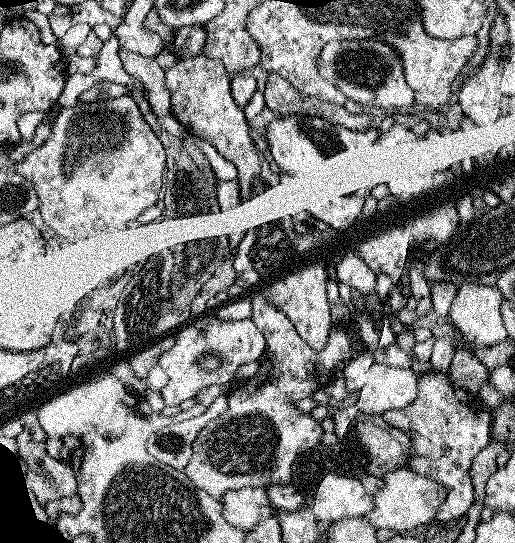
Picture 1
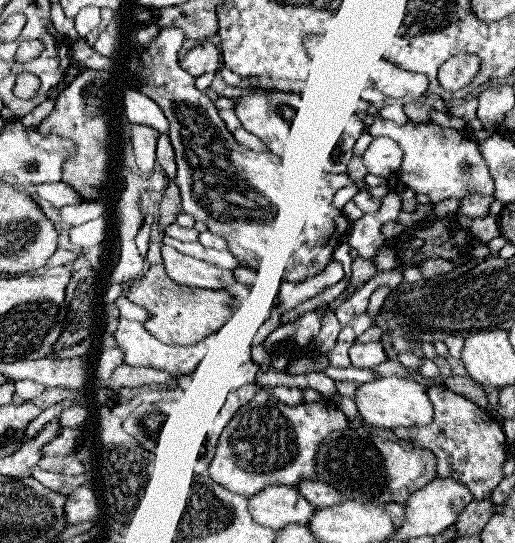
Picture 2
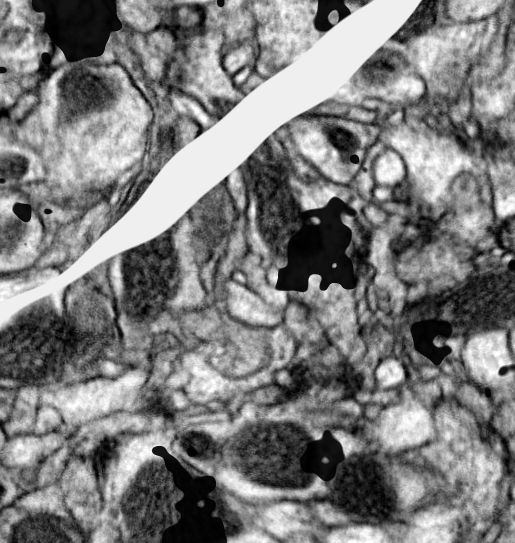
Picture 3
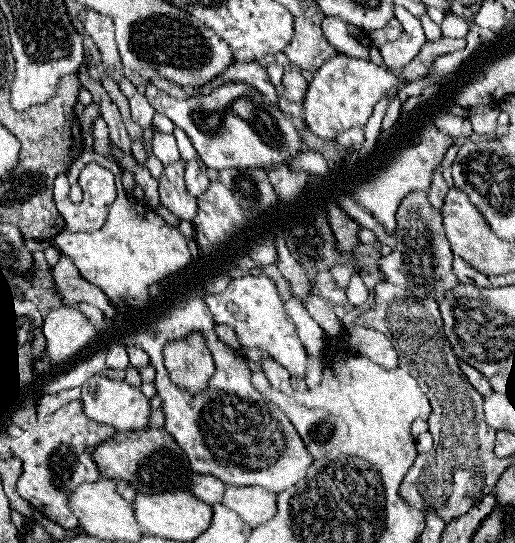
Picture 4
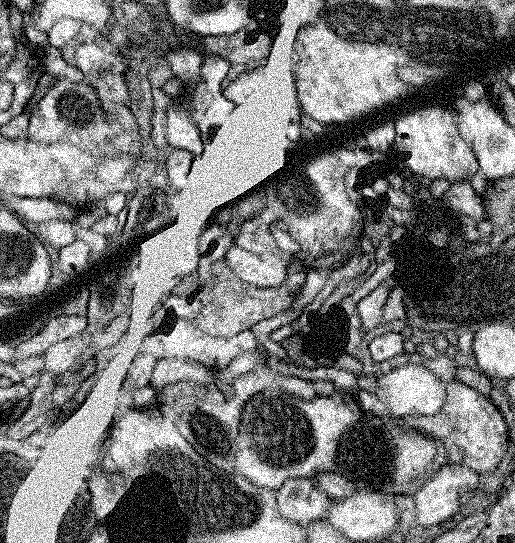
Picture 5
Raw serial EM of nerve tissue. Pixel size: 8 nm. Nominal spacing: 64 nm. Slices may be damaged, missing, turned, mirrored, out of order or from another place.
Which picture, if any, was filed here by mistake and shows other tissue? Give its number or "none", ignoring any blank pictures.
none

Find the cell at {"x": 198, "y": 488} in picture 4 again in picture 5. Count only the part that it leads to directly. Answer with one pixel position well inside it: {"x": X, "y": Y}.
{"x": 335, "y": 485}

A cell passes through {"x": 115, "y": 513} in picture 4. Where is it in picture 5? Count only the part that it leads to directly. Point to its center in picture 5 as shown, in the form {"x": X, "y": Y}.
{"x": 440, "y": 500}

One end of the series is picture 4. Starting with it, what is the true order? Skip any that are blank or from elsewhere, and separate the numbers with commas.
4, 1, 3, 2, 5

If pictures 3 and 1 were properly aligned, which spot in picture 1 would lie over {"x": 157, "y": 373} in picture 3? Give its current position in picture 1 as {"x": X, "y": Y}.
{"x": 134, "y": 377}

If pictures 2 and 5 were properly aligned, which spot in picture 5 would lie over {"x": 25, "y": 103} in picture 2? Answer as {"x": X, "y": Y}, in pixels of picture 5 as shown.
{"x": 1, "y": 114}

